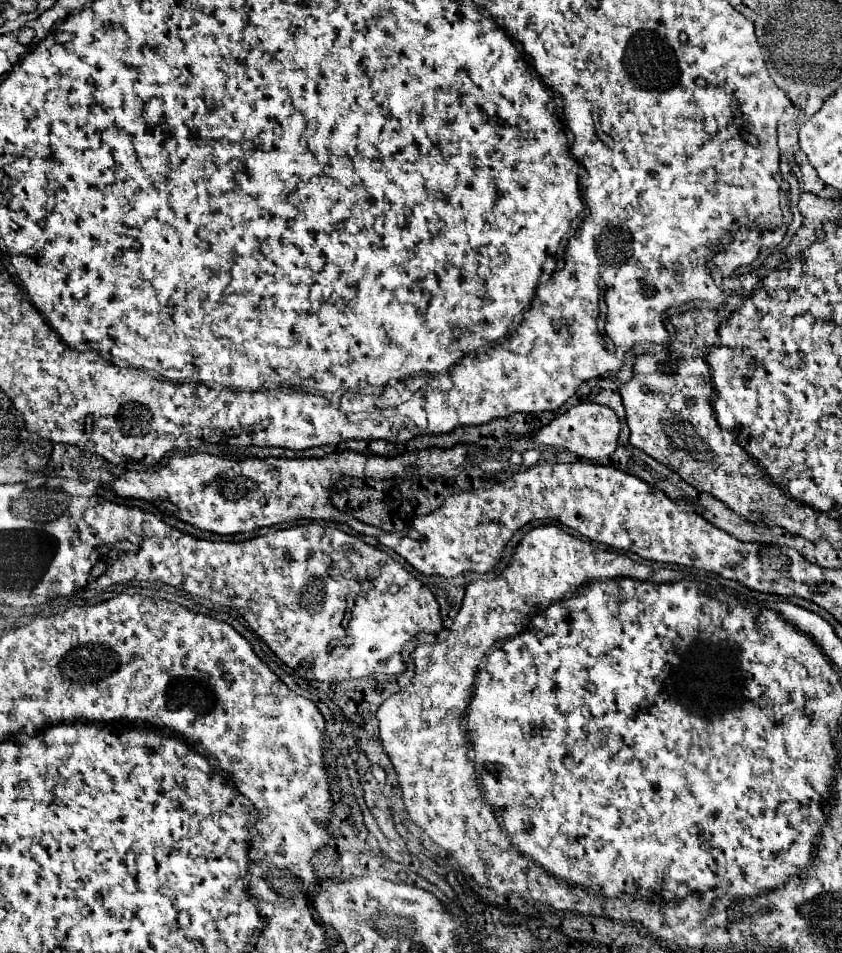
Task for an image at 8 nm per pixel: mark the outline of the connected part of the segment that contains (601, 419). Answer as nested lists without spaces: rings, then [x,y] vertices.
[[[579,403],[567,413],[557,415],[547,427],[539,429],[539,433],[533,439],[553,449],[567,449],[579,457],[601,459],[601,457],[609,457],[617,449],[619,431],[621,431],[619,419],[609,407],[597,403]]]

